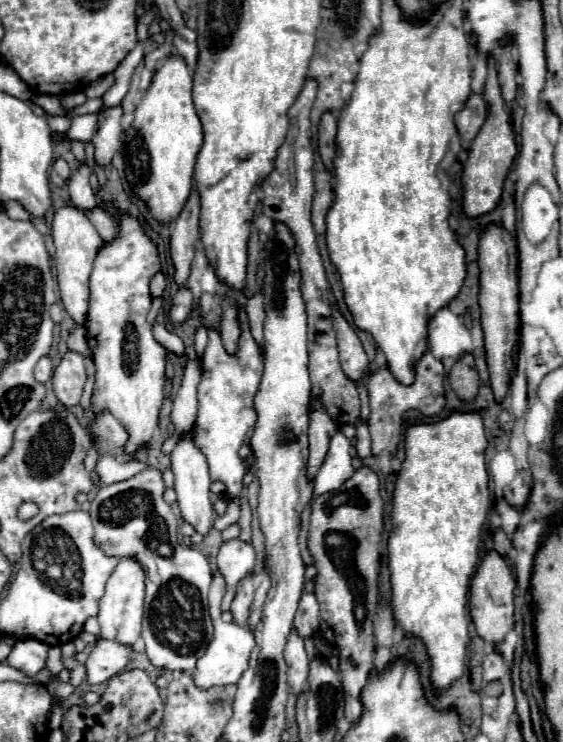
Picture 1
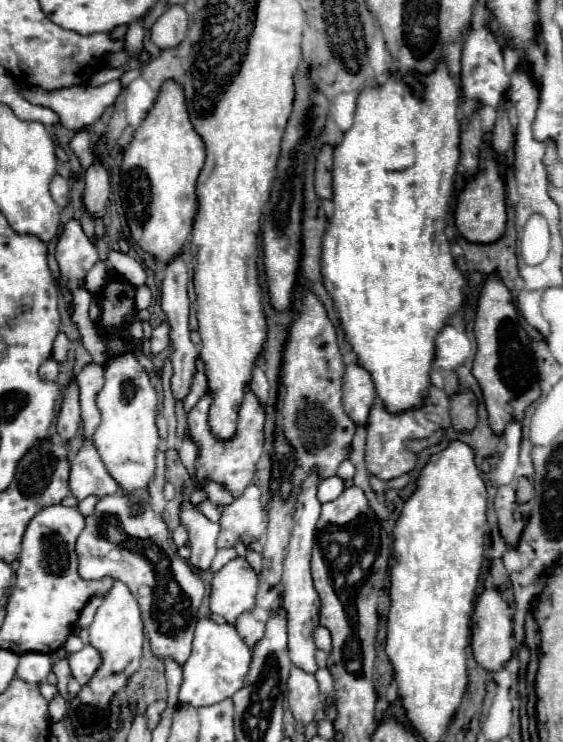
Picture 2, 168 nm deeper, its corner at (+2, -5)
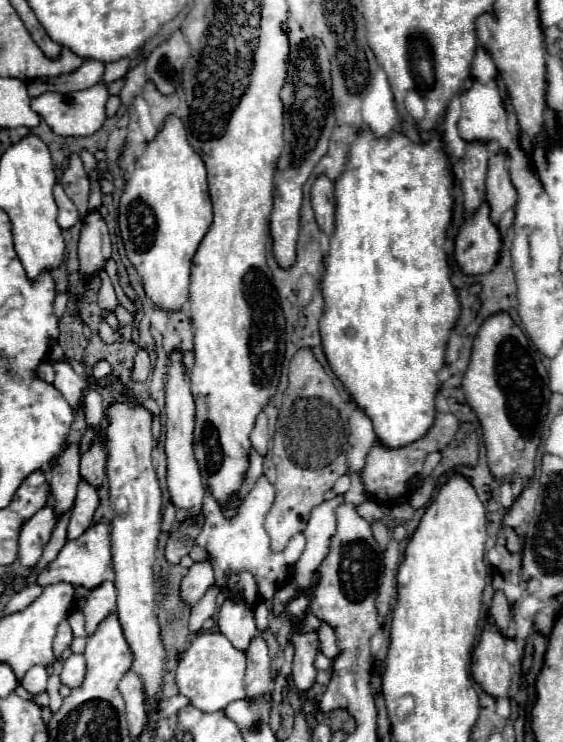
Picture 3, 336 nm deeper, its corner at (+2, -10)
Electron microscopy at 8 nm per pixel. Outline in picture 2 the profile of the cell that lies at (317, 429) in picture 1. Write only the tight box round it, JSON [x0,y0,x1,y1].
[282,471,320,673]

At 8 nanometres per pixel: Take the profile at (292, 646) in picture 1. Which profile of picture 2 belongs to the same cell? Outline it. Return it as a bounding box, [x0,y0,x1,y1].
[288,669,324,725]

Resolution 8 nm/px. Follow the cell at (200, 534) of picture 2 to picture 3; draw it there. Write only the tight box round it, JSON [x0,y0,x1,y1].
[182,558,214,606]

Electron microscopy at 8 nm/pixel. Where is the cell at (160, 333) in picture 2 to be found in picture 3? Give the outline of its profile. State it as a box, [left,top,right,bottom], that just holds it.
[132,348,152,382]

